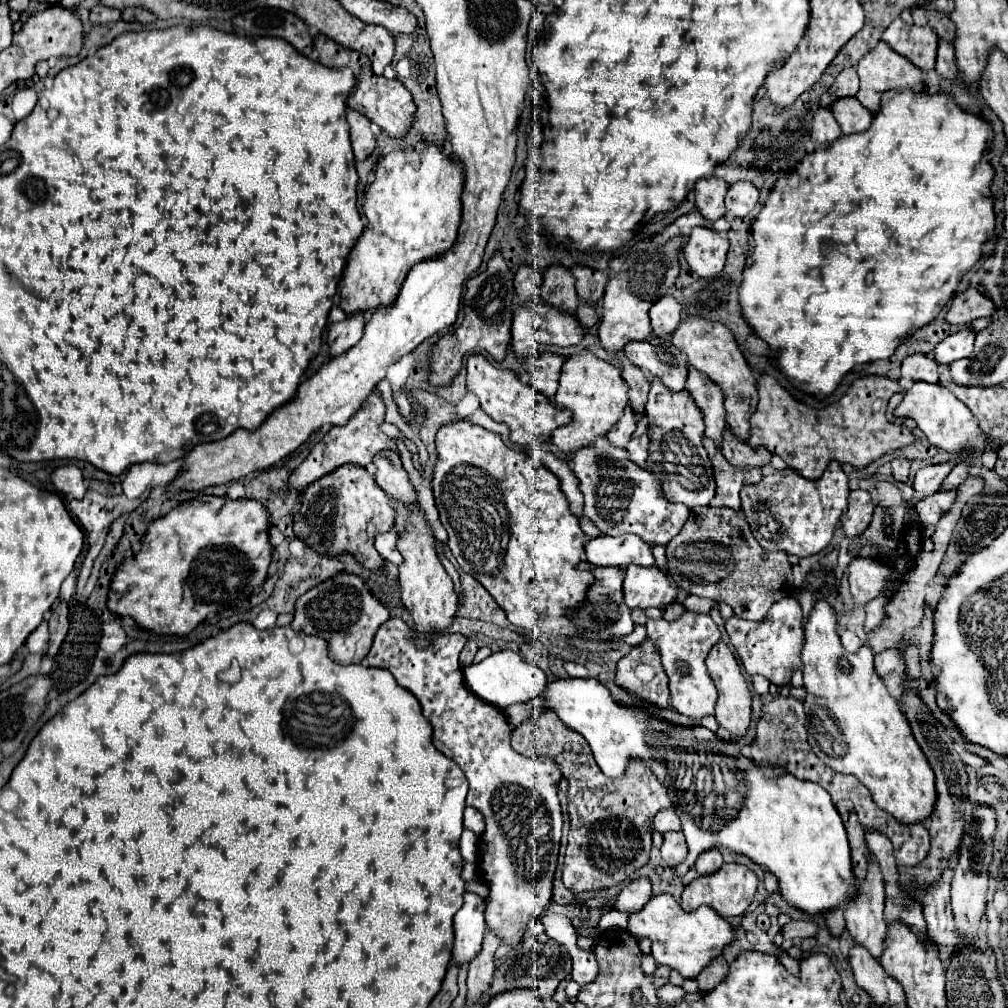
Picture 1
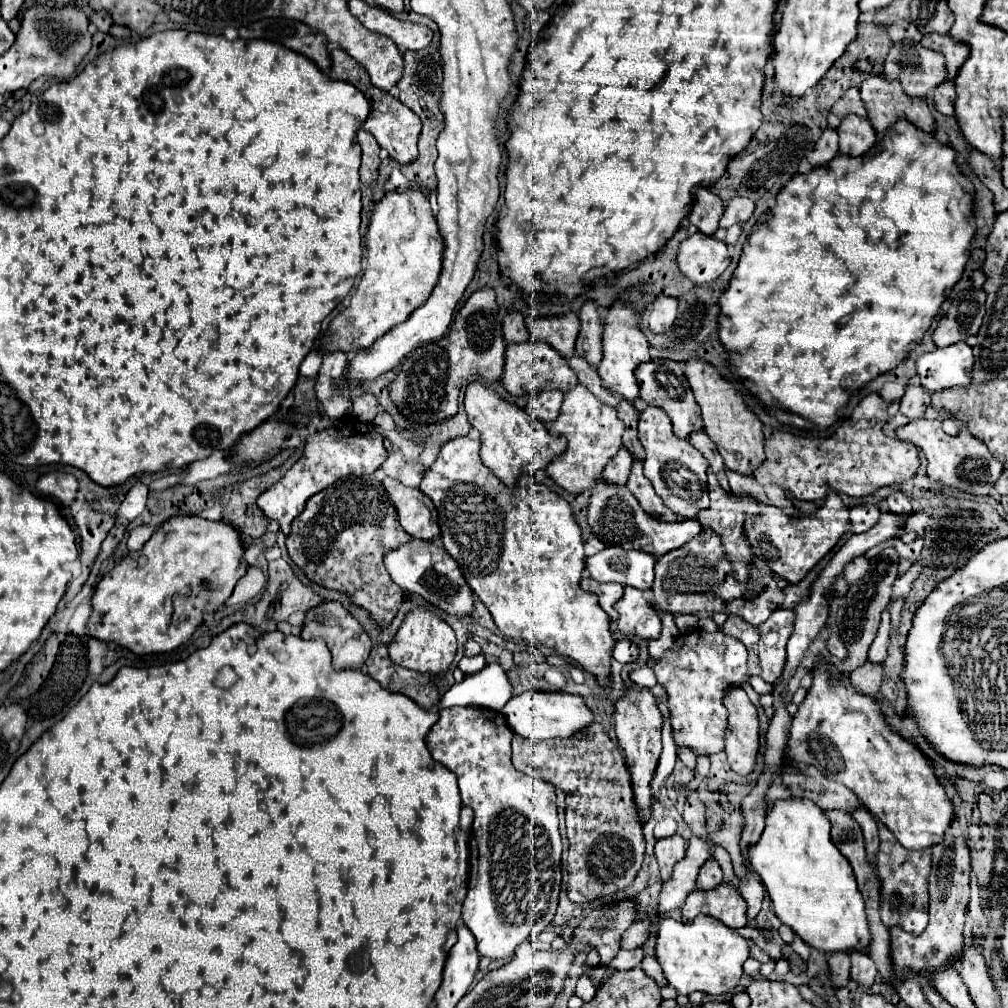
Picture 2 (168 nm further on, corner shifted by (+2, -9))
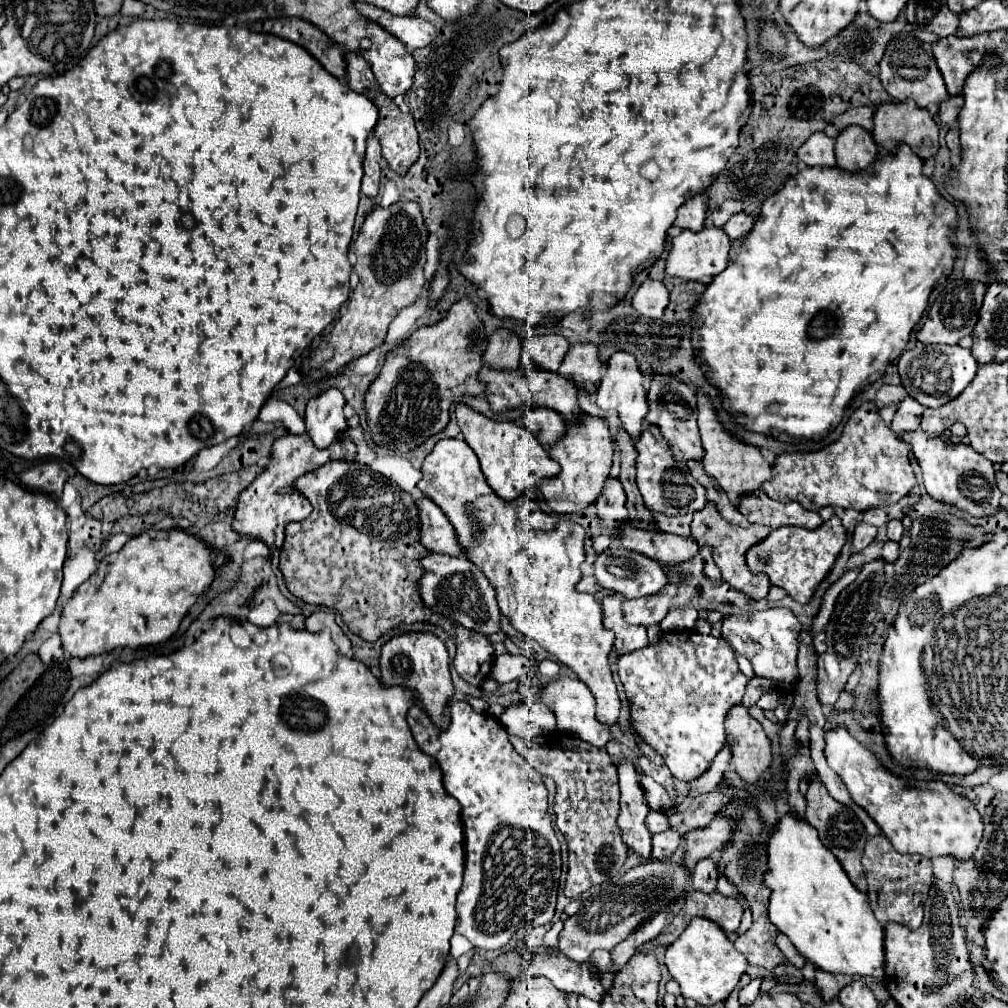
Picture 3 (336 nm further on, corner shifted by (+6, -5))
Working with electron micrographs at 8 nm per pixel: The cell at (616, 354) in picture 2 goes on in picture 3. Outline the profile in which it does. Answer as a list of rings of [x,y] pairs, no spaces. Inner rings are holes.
[[[617,350],[605,368],[605,376],[601,378],[599,386],[597,386],[597,394],[595,394],[595,404],[603,410],[617,410],[619,412],[619,420],[621,426],[633,436],[637,438],[643,430],[643,418],[647,414],[647,392],[643,386],[643,374],[637,366],[637,358],[633,358],[633,354],[627,354],[625,350]]]

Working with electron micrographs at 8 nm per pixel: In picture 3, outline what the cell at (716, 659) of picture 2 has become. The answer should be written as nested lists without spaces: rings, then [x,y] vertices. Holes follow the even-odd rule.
[[[695,630],[663,632],[659,642],[621,656],[617,666],[631,700],[635,730],[665,758],[675,778],[699,778],[723,748],[723,720],[727,710],[741,702],[749,680],[739,670],[733,648],[713,634],[705,636]]]

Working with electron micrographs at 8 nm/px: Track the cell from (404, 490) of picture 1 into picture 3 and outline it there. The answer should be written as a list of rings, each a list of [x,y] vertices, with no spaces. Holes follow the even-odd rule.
[[[417,496],[415,504],[419,508],[419,536],[421,544],[427,546],[427,550],[459,556],[461,548],[457,544],[457,536],[453,532],[453,526],[441,512],[437,504],[433,504],[427,496]]]

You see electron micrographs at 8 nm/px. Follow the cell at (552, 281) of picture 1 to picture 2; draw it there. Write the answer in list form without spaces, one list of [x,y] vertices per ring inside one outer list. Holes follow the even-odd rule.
[[[567,314],[559,318],[541,318],[529,326],[529,332],[535,340],[549,344],[565,360],[569,360],[575,352],[575,340],[579,334],[579,318],[577,314]]]

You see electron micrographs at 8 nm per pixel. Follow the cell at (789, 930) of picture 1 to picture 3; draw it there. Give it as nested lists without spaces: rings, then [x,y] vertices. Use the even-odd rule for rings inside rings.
[[[693,918],[681,936],[667,946],[665,966],[673,980],[679,982],[683,998],[693,998],[697,1004],[711,1006],[731,994],[741,974],[747,970],[747,960],[741,952],[735,950],[733,942],[727,938],[721,926],[717,926],[717,922]]]

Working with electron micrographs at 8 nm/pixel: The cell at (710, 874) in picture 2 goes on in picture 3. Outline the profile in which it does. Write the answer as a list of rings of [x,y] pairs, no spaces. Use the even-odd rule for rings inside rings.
[[[711,858],[699,860],[691,874],[693,888],[701,890],[701,892],[713,892],[717,886],[717,876],[719,876],[719,872],[717,872],[715,860],[711,860]]]

